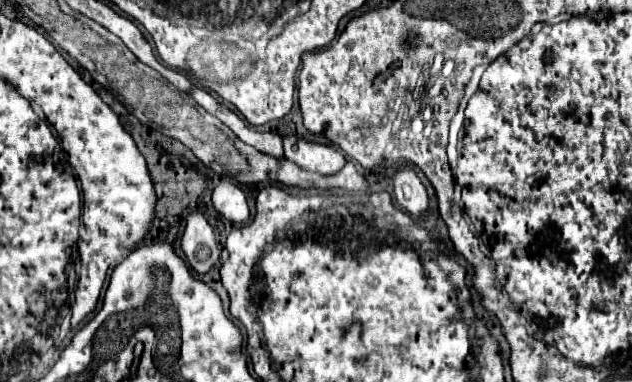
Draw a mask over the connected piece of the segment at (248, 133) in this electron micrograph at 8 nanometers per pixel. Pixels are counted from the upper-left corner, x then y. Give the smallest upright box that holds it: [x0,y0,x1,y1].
[191,88,283,158]

